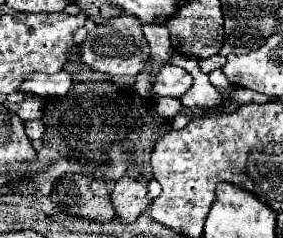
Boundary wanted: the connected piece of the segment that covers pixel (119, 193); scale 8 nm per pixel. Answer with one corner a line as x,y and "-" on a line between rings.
120,178
112,188
112,204
120,220
134,222
148,208
150,196
140,180

